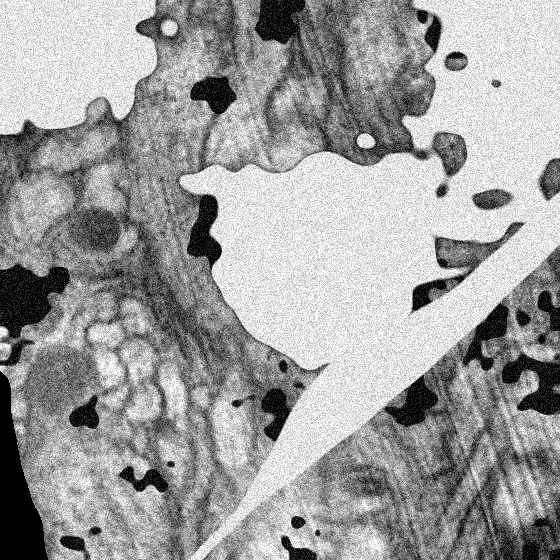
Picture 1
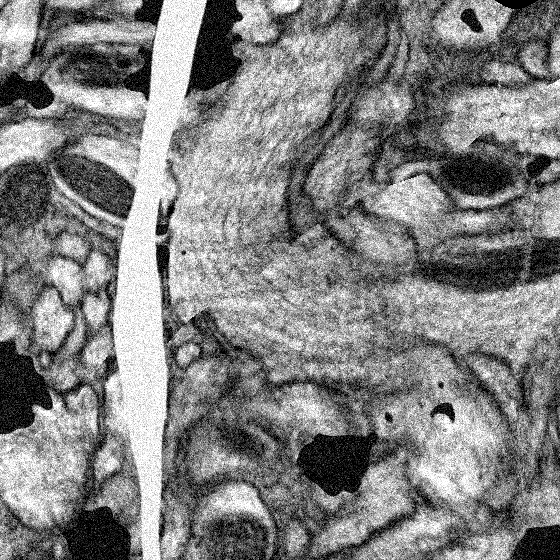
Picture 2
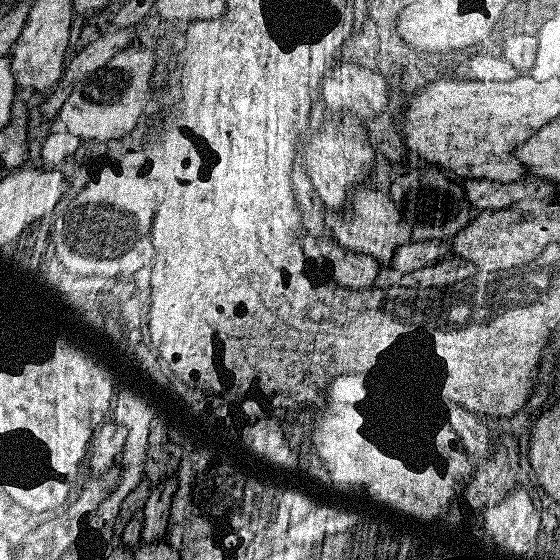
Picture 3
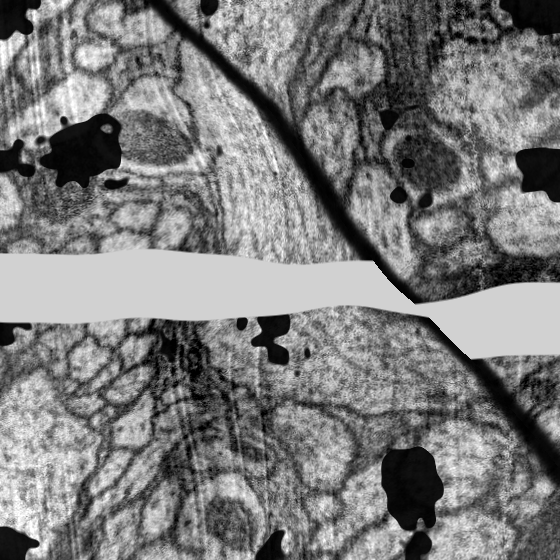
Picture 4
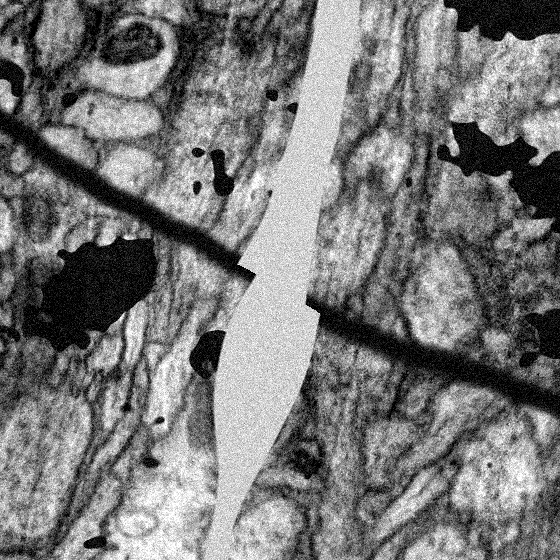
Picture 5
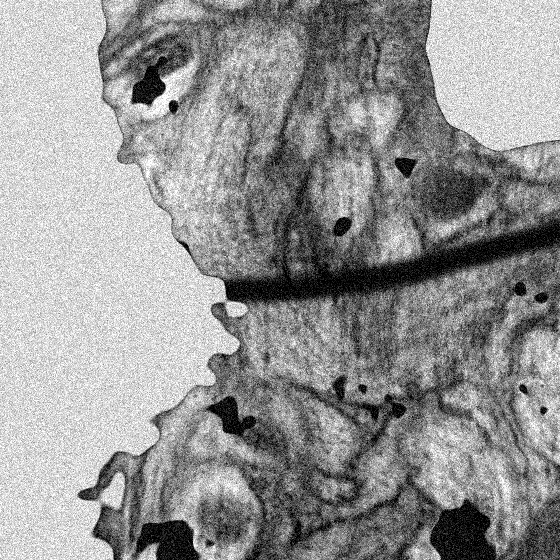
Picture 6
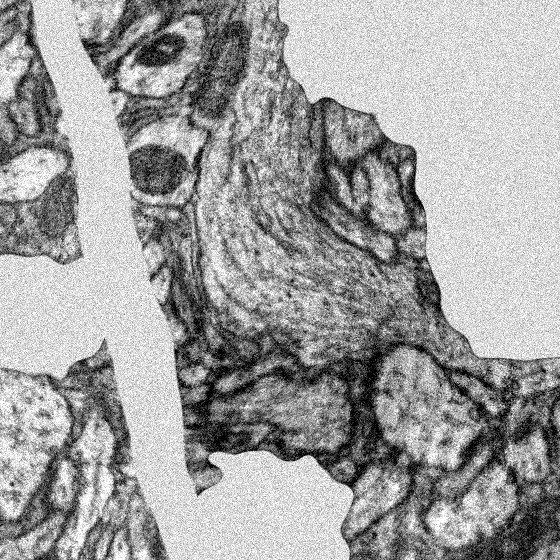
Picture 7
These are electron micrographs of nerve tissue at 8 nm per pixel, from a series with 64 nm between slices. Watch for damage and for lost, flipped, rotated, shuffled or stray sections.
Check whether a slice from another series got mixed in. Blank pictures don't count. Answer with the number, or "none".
none

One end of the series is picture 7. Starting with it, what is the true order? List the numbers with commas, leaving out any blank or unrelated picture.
7, 3, 2, 4, 6, 1, 5

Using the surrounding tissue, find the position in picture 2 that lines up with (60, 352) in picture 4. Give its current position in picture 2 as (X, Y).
(27, 303)

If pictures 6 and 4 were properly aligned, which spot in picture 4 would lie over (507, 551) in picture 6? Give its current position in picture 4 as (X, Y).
(517, 541)

